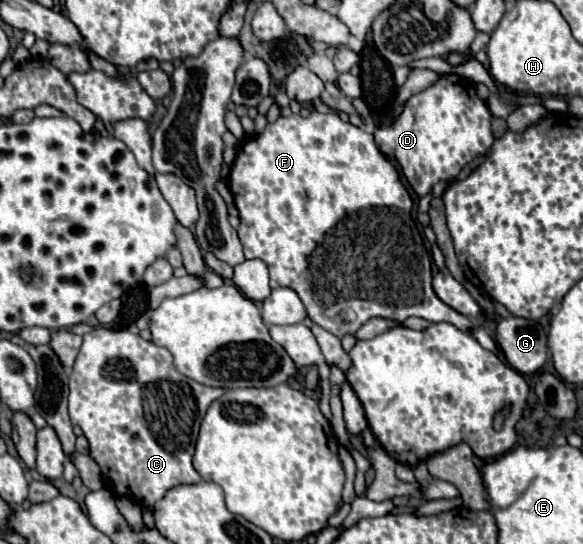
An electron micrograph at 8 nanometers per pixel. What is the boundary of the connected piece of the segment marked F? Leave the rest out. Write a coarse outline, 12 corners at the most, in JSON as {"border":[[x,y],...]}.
{"border":[[336,113],[230,171],[246,259],[344,337],[472,321],[432,289],[414,201]]}

